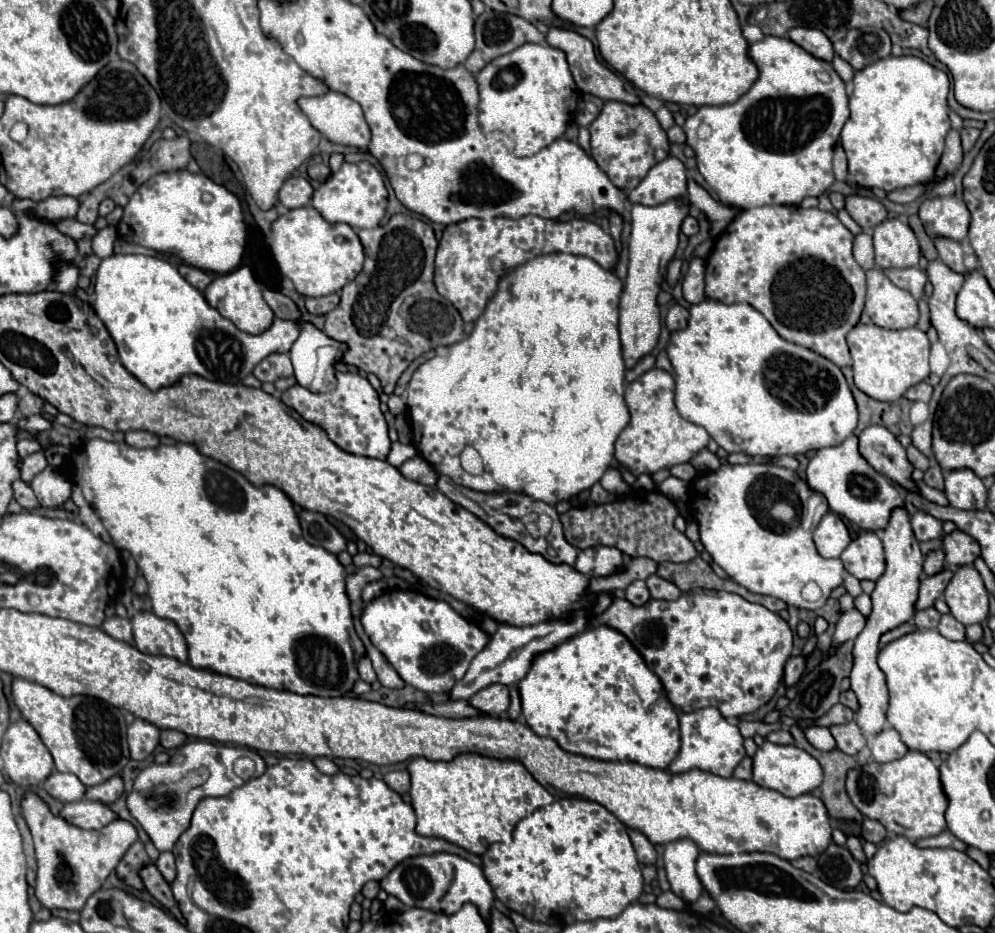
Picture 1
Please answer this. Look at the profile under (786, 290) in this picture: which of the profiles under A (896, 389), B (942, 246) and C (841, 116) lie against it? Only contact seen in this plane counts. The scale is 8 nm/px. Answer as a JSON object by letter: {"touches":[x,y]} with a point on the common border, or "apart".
{"A":{"touches":[847,344]},"B":"apart","C":{"touches":[768,205]}}

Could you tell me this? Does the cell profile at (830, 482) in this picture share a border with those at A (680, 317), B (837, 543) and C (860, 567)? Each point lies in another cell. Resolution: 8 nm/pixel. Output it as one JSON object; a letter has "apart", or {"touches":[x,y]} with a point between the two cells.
{"A":"apart","B":{"touches":[839,516]},"C":{"touches":[870,530]}}

